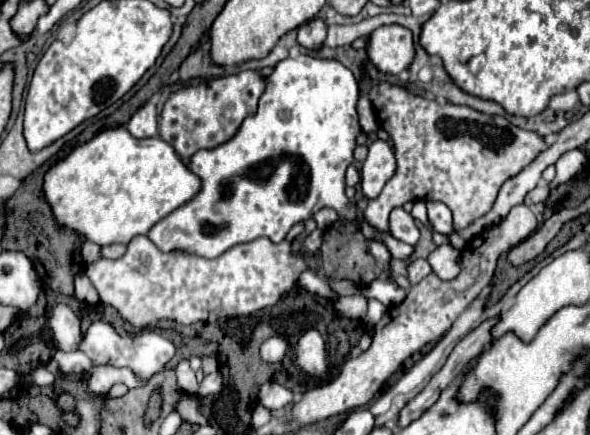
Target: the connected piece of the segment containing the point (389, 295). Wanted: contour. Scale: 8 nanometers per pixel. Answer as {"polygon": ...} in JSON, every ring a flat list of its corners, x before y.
{"polygon":[[374,280,362,290,362,296,376,298,390,310,390,308,404,302,406,290,402,290,394,280]]}

